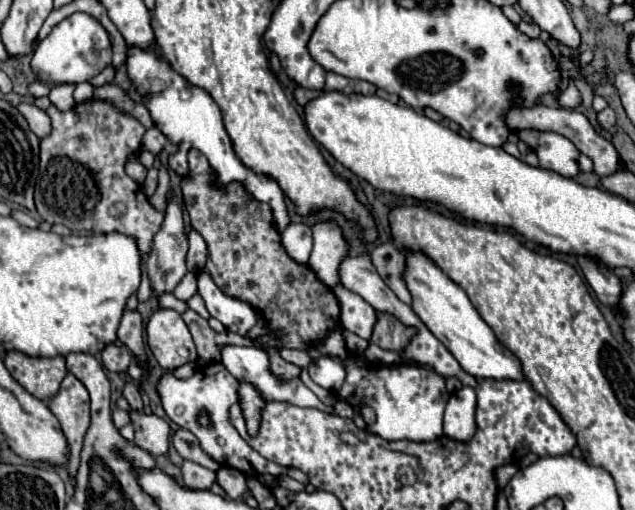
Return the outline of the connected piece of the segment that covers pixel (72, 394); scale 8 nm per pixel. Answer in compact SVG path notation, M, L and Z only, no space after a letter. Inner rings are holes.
M71 373L61 383L59 393L51 399L51 413L57 417L67 441L69 441L69 463L67 469L71 473L71 483L75 485L75 473L79 467L79 453L83 445L83 437L89 429L89 393L85 385Z

